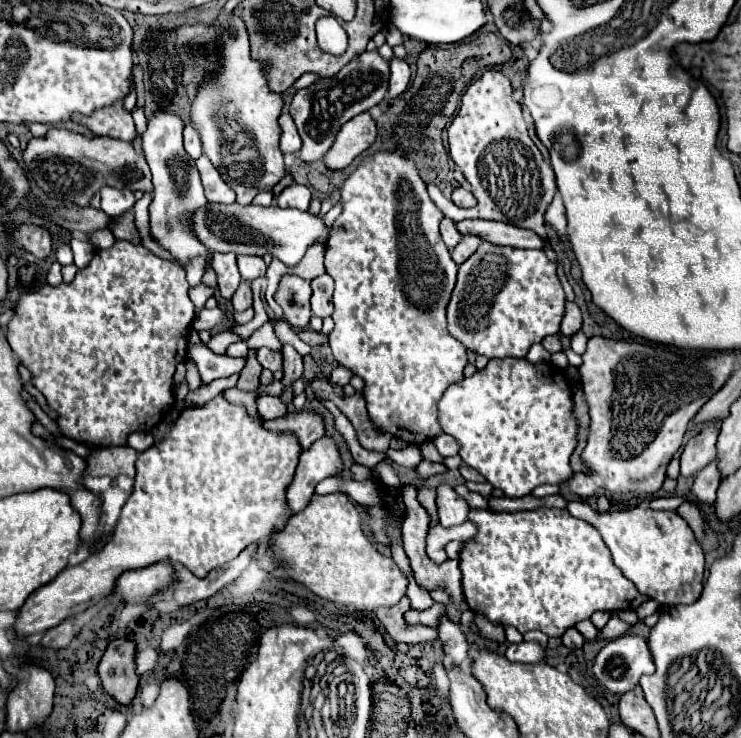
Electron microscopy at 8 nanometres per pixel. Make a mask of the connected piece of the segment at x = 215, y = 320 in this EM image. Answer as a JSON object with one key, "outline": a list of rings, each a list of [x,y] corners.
{"outline":[[[216,306],[216,308],[212,308],[212,310],[202,310],[202,312],[194,318],[192,326],[194,326],[198,332],[208,330],[208,332],[214,334],[214,332],[224,330],[224,326],[226,326],[226,328],[236,328],[238,324],[236,324],[220,306]]]}

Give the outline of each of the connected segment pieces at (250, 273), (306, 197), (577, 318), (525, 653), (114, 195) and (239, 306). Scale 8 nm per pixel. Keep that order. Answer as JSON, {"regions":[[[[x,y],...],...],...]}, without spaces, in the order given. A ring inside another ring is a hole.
{"regions":[[[[238,256],[238,268],[240,268],[240,274],[244,280],[252,282],[256,280],[258,276],[264,276],[266,274],[266,264],[264,260],[258,256],[258,258],[252,258],[252,256]]],[[[290,184],[282,190],[278,196],[276,204],[280,208],[298,208],[298,210],[308,210],[310,206],[310,190],[304,184]]],[[[566,302],[564,318],[562,318],[562,324],[560,324],[560,332],[564,336],[572,336],[574,332],[580,330],[580,324],[582,324],[582,312],[580,312],[580,308],[574,302]]],[[[536,642],[508,644],[506,658],[510,662],[540,662],[544,658],[544,648],[540,648]]],[[[106,186],[100,190],[100,194],[102,194],[102,210],[108,216],[120,216],[128,212],[136,202],[134,194],[128,190],[116,190],[116,188]]],[[[242,282],[238,286],[238,290],[234,292],[232,296],[232,306],[234,306],[234,312],[244,312],[247,308],[253,304],[253,294],[250,290],[250,284],[248,282]]]]}

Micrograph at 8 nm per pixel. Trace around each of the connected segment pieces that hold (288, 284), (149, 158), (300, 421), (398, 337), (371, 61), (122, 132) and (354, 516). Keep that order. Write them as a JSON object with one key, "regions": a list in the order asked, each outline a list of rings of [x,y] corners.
{"regions":[[[[284,276],[274,300],[282,306],[284,318],[294,328],[306,328],[310,320],[310,282],[298,276]]],[[[158,110],[154,118],[148,122],[148,130],[144,132],[144,154],[146,162],[152,170],[152,202],[150,202],[150,234],[152,238],[172,254],[180,262],[182,268],[190,264],[196,256],[206,256],[206,270],[212,268],[212,252],[200,246],[198,238],[192,238],[188,230],[184,230],[184,214],[192,214],[192,210],[200,210],[200,206],[206,206],[208,200],[204,196],[204,188],[196,170],[196,164],[192,158],[188,158],[184,146],[182,146],[182,120],[172,110]]],[[[290,410],[286,416],[278,418],[278,420],[264,420],[264,428],[272,430],[272,432],[288,432],[294,434],[296,440],[300,442],[302,450],[308,450],[312,446],[312,442],[316,442],[318,438],[324,436],[324,422],[318,414],[314,412],[294,412]]],[[[376,152],[376,154],[368,156],[350,174],[350,178],[342,186],[342,206],[344,206],[344,210],[336,218],[336,224],[342,226],[342,230],[336,230],[332,234],[332,238],[326,242],[326,260],[324,260],[326,272],[336,282],[334,298],[332,298],[332,302],[334,302],[334,314],[332,314],[334,330],[328,336],[328,344],[330,344],[330,350],[334,354],[334,360],[340,366],[346,366],[348,370],[352,370],[356,376],[360,376],[364,380],[362,394],[366,398],[366,410],[368,410],[368,416],[370,416],[372,424],[378,430],[384,430],[384,432],[392,434],[394,438],[398,438],[398,440],[402,440],[406,444],[422,446],[424,442],[430,442],[430,440],[434,440],[436,436],[442,434],[440,422],[438,422],[438,402],[440,402],[444,390],[450,384],[456,384],[456,382],[460,382],[464,378],[462,370],[468,364],[468,356],[466,356],[464,344],[460,340],[452,338],[452,334],[448,334],[448,322],[446,322],[446,306],[448,306],[448,298],[450,298],[450,294],[454,290],[454,284],[456,284],[458,266],[450,258],[450,252],[444,246],[444,242],[440,238],[440,232],[438,232],[438,224],[440,224],[440,220],[444,216],[434,206],[434,202],[430,200],[430,196],[426,192],[426,184],[420,180],[414,162],[410,162],[410,160],[406,160],[406,158],[398,156],[398,154],[392,154],[392,152]]],[[[364,52],[352,62],[348,62],[348,66],[344,66],[336,76],[320,78],[320,82],[314,82],[312,86],[298,90],[290,102],[290,116],[294,118],[298,134],[302,138],[300,158],[306,162],[324,158],[324,154],[334,144],[338,130],[350,118],[382,102],[388,90],[388,76],[388,62],[382,60],[378,52]]],[[[120,102],[104,110],[96,110],[96,114],[86,116],[86,118],[76,114],[74,120],[88,126],[94,132],[94,136],[110,136],[110,138],[120,138],[120,140],[134,140],[136,136],[132,114],[126,112]]],[[[342,492],[326,496],[314,494],[308,508],[292,516],[286,528],[274,538],[272,544],[268,544],[268,540],[260,544],[256,552],[258,566],[272,572],[274,558],[286,562],[288,574],[324,600],[372,612],[380,606],[394,606],[402,596],[406,596],[408,578],[392,556],[384,556],[362,532],[358,506]]]]}

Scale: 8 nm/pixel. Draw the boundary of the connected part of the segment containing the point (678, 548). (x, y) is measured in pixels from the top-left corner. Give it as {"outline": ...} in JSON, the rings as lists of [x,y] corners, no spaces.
{"outline":[[[580,500],[568,502],[566,508],[572,516],[588,520],[600,532],[616,568],[620,568],[622,574],[636,584],[638,592],[646,598],[656,600],[660,606],[676,606],[692,604],[700,596],[704,554],[690,526],[676,512],[636,506],[630,510],[596,514],[596,510]]]}

